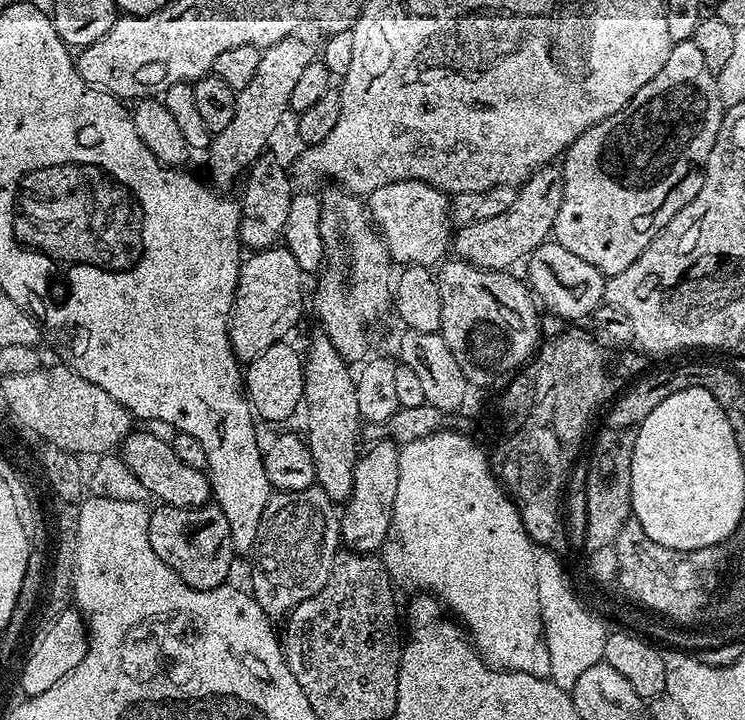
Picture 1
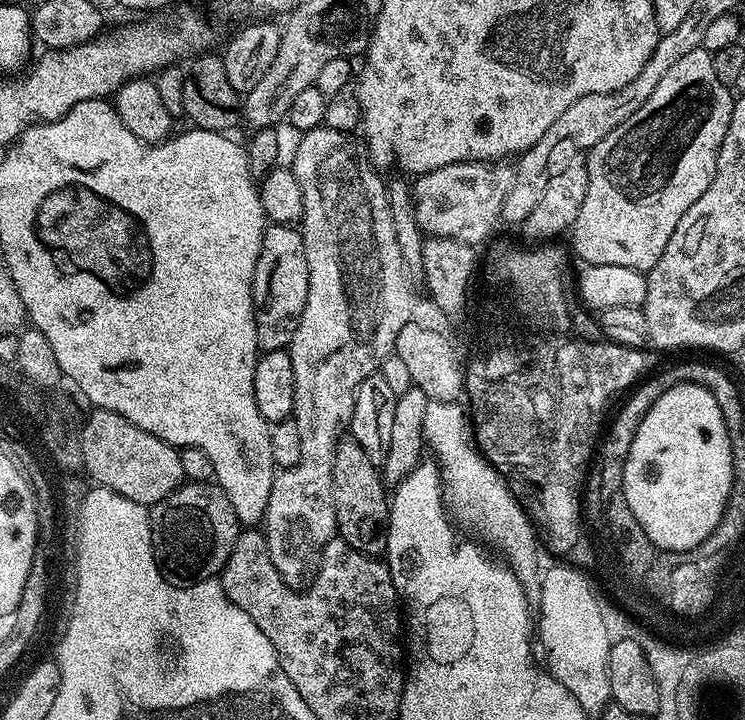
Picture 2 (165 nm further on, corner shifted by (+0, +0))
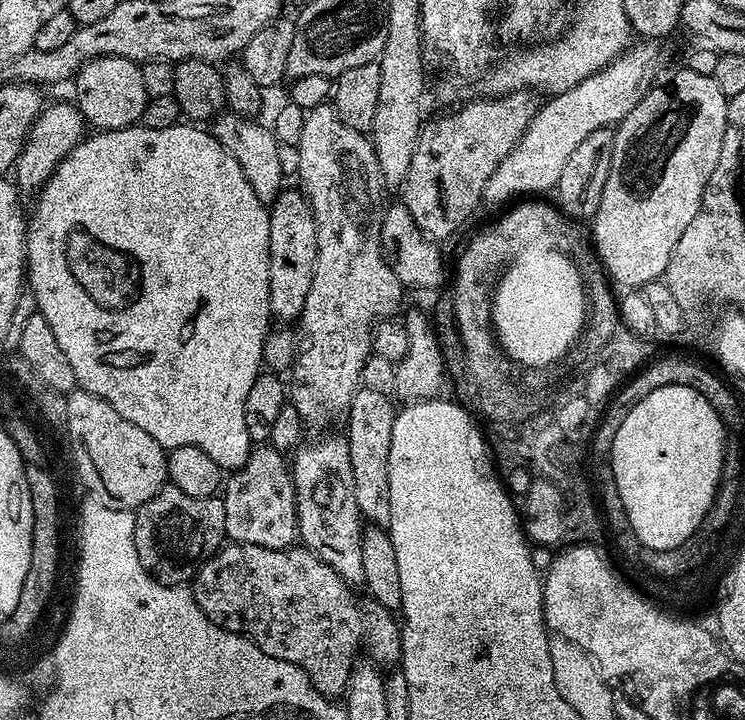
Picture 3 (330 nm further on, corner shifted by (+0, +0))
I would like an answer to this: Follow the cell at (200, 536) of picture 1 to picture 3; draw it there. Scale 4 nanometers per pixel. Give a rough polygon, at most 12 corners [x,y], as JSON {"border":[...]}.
{"border":[[166,486],[135,509],[134,546],[161,584],[184,586],[219,552],[219,495]]}

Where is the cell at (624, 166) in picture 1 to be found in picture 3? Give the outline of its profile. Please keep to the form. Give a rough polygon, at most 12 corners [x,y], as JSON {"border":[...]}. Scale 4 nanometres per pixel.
{"border":[[684,66],[615,125],[590,239],[621,289],[667,273],[729,97]]}

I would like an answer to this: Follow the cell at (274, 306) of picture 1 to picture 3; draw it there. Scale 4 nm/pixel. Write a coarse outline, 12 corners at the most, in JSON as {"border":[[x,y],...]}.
{"border":[[303,191],[268,208],[268,310],[295,321],[316,269],[318,234]]}

